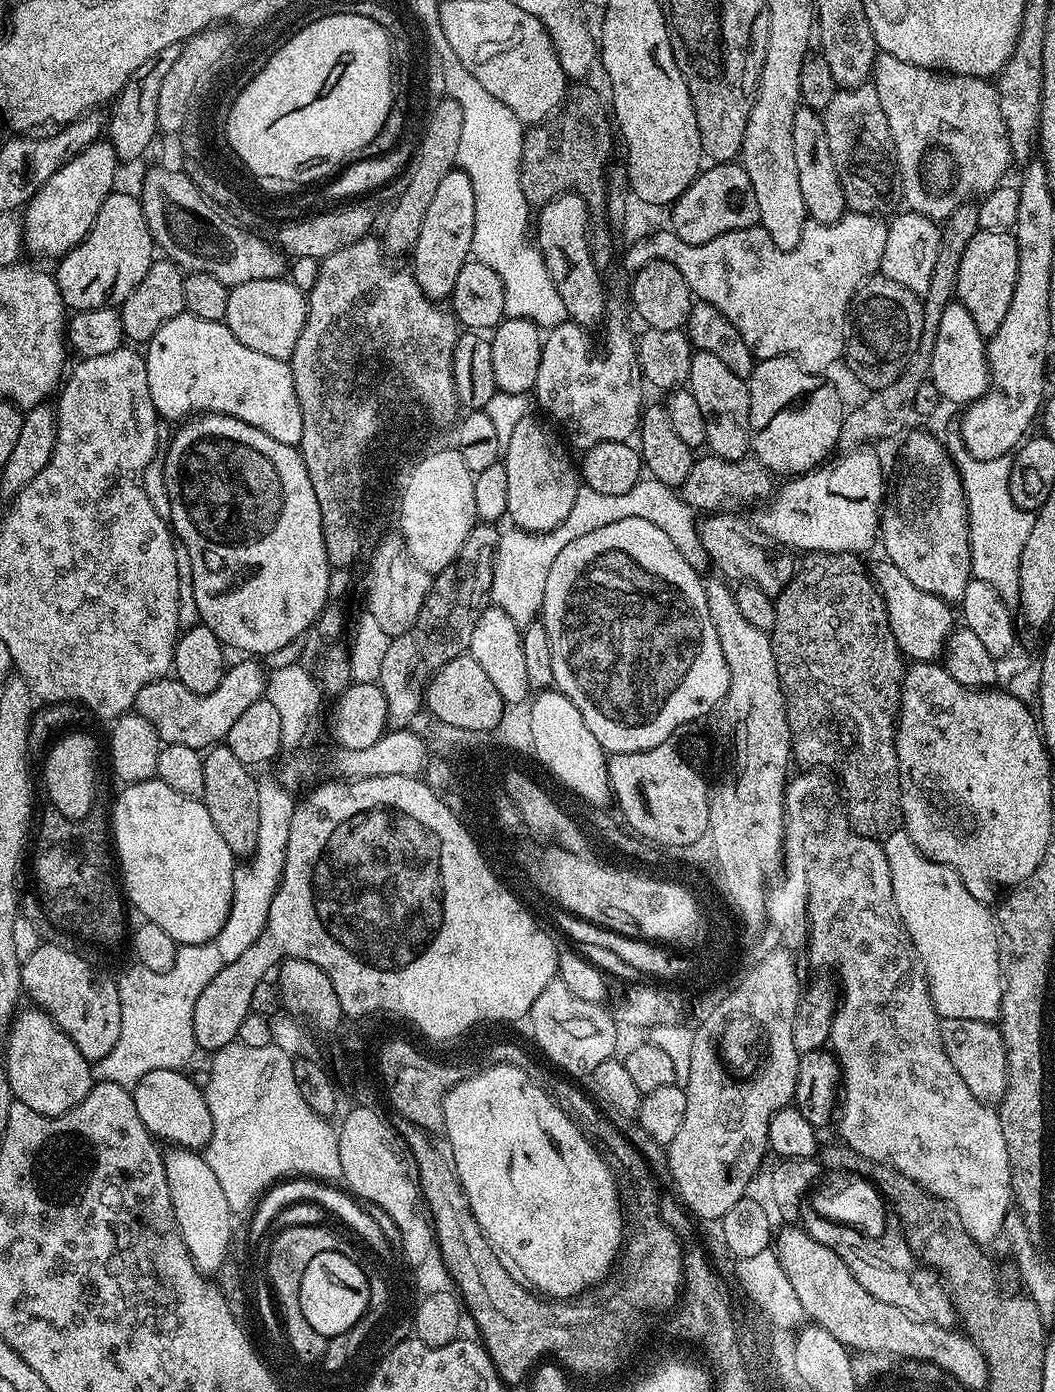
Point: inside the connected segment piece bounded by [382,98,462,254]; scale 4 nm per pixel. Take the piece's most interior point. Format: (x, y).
(435, 154)

